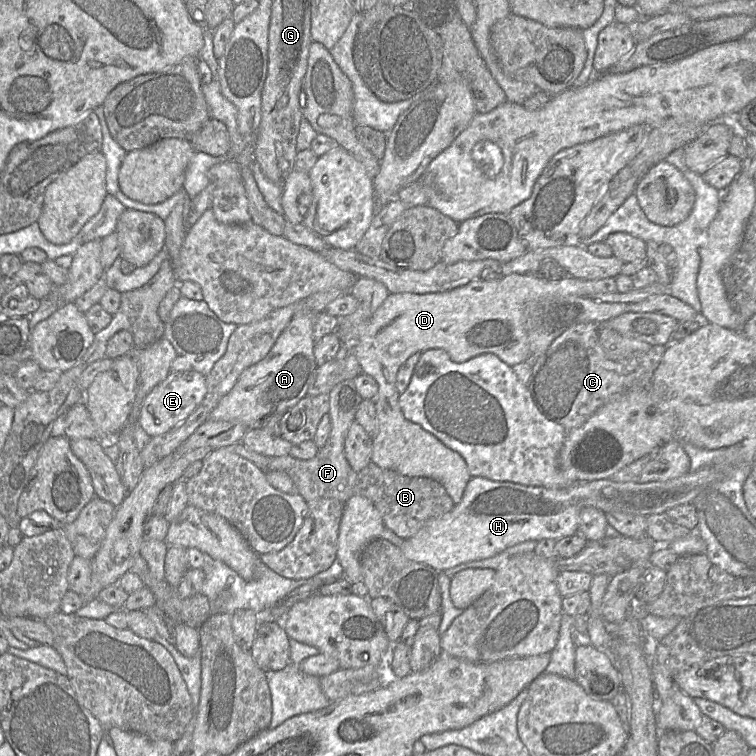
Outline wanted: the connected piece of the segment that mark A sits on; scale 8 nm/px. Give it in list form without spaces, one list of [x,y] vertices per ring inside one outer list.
[[[296,314],[265,358],[241,373],[234,387],[219,401],[209,418],[260,427],[269,416],[295,406],[305,397],[317,368],[314,357],[314,321],[315,316],[312,314]]]

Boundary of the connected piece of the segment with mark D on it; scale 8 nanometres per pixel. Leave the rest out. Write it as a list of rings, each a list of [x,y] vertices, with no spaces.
[[[512,273],[499,278],[479,278],[445,292],[426,294],[390,293],[361,329],[355,354],[363,374],[373,377],[378,391],[373,400],[377,432],[372,438],[371,463],[406,476],[426,477],[439,482],[454,504],[463,497],[471,479],[467,464],[457,452],[446,447],[420,425],[407,420],[399,406],[396,387],[399,368],[415,353],[443,349],[457,363],[481,354],[494,354],[510,367],[531,362],[524,309],[526,304],[546,296],[591,297],[617,292],[615,278],[583,280],[573,276],[548,280],[532,274]]]

